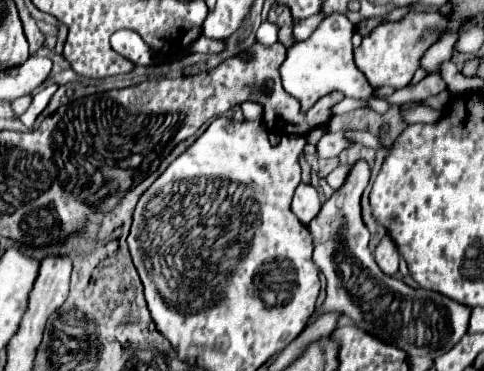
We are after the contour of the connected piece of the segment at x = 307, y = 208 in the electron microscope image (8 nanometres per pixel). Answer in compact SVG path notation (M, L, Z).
M300 184L296 188L294 200L292 200L292 210L302 220L302 224L308 224L320 210L320 196L318 190L312 184Z

